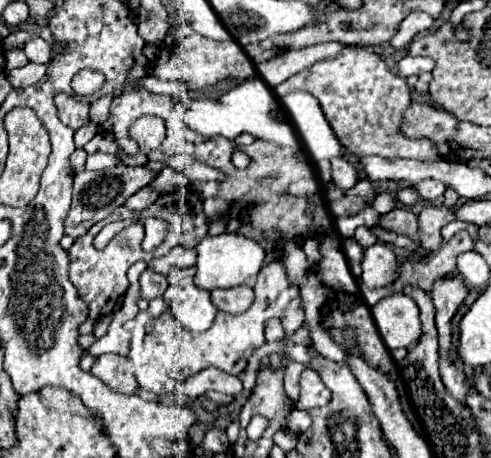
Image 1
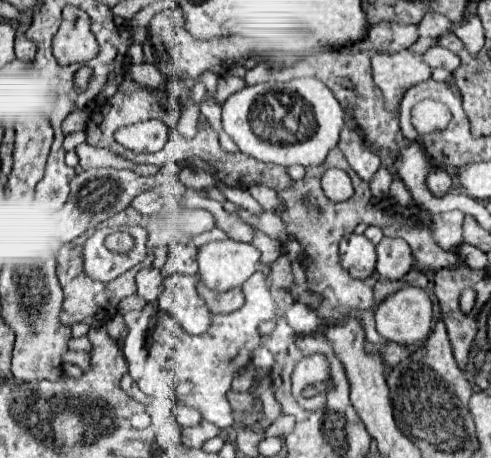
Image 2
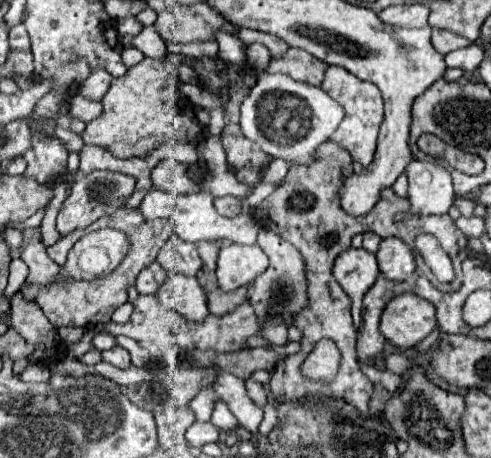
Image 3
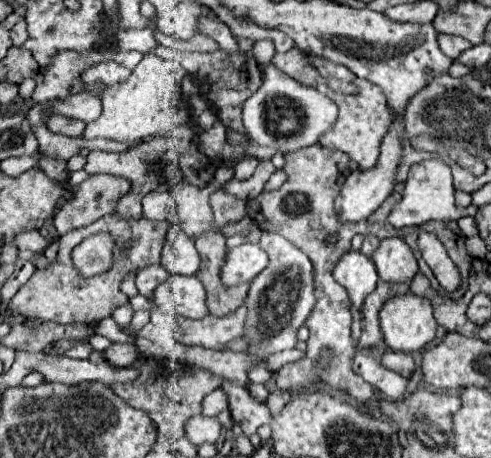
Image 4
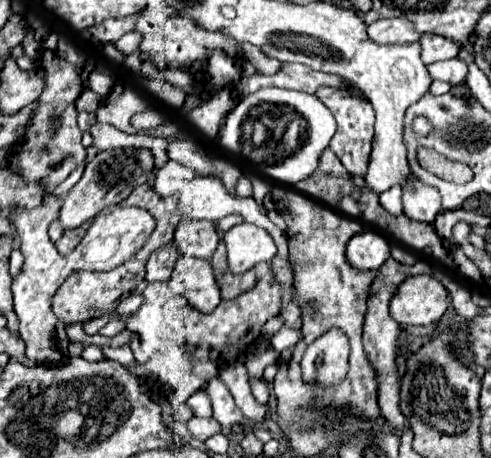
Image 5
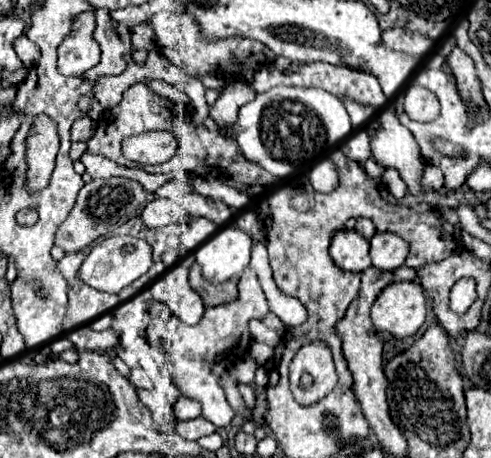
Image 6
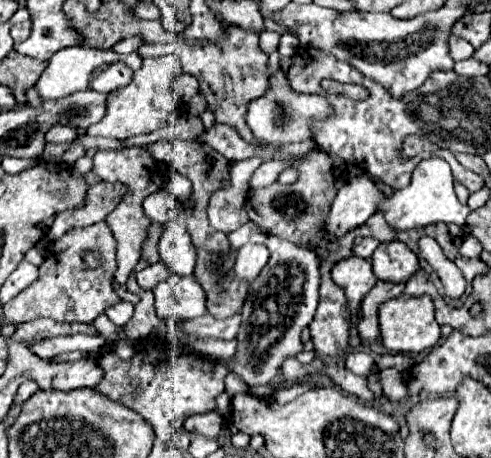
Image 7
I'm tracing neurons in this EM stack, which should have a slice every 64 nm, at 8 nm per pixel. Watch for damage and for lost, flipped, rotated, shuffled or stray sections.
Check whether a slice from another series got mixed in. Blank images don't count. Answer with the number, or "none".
none

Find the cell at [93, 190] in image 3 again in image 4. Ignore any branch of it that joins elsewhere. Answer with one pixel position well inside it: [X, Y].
[99, 196]

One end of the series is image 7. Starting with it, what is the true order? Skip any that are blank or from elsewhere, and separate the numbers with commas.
7, 4, 3, 5, 6, 2, 1

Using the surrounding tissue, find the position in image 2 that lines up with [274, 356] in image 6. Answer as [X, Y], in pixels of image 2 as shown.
[278, 361]

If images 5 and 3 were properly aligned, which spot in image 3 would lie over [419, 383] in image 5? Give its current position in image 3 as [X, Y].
[409, 398]

